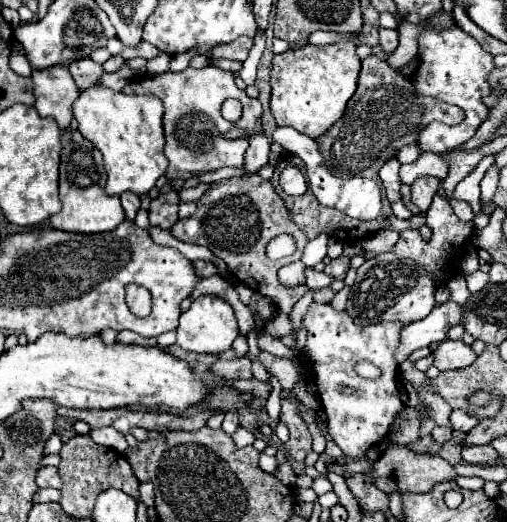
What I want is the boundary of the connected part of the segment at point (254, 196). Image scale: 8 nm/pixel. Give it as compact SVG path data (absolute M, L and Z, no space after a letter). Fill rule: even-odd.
M257 173L245 175L245 177L223 179L223 181L211 183L209 189L211 191L207 191L207 193L215 193L215 197L203 197L203 199L209 199L209 203L213 203L213 205L199 207L199 211L189 219L179 219L171 227L171 235L175 239L187 241L187 243L197 243L197 245L209 247L217 257L221 257L227 263L231 273L241 283L245 283L253 291L261 291L265 297L269 297L277 305L277 315L265 323L263 331L267 331L273 337L289 335L293 329L293 325L289 321L289 313L291 313L293 305L307 293L307 287L305 285L299 285L299 287L281 285L277 279L277 271L281 265L301 259L303 249L309 241L305 231L291 221L289 209L287 209L285 201L279 197L279 193L275 191L275 187L271 185L271 181L259 177ZM277 233L289 233L297 239L297 251L291 259L283 259L283 261L267 259L265 247Z

